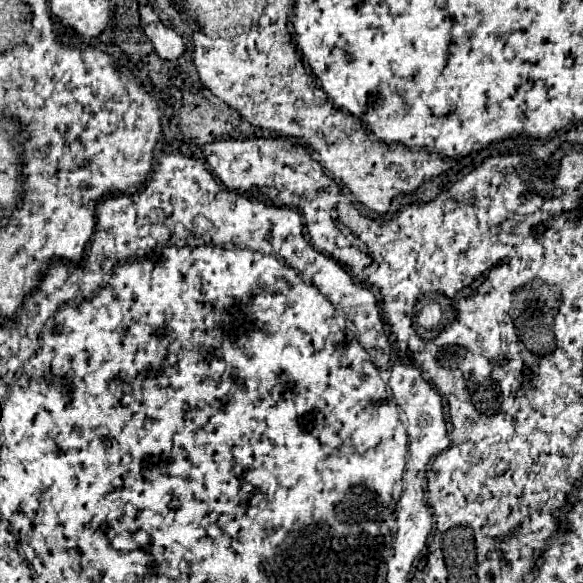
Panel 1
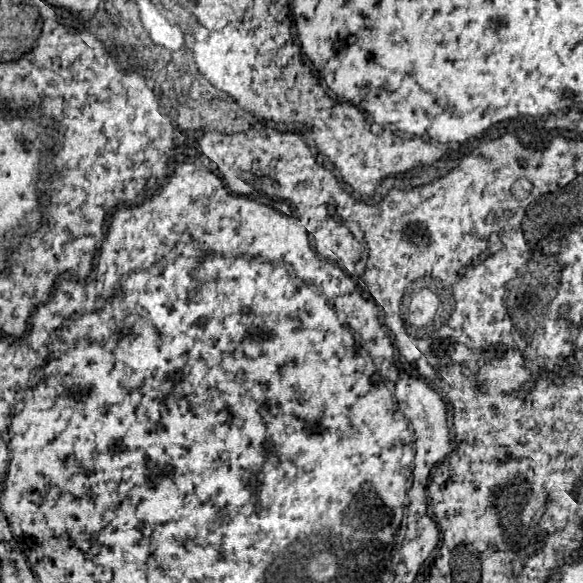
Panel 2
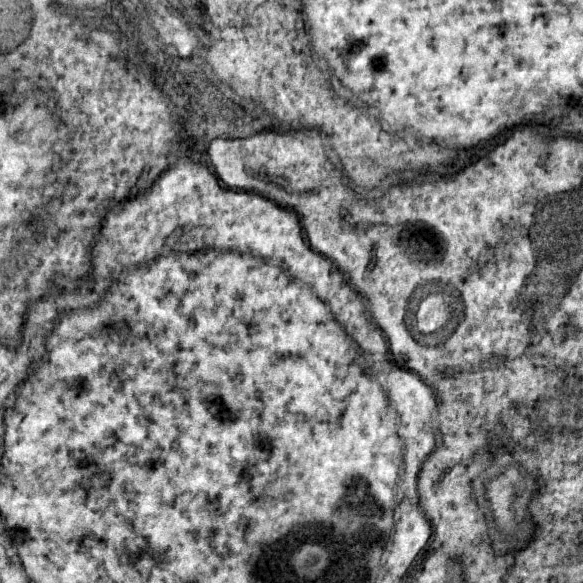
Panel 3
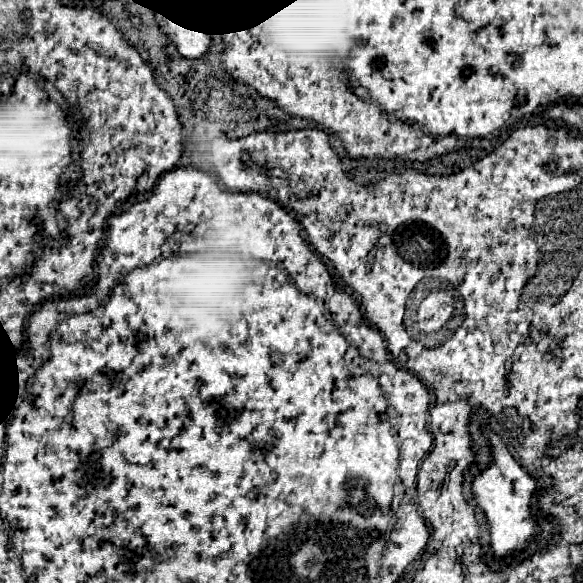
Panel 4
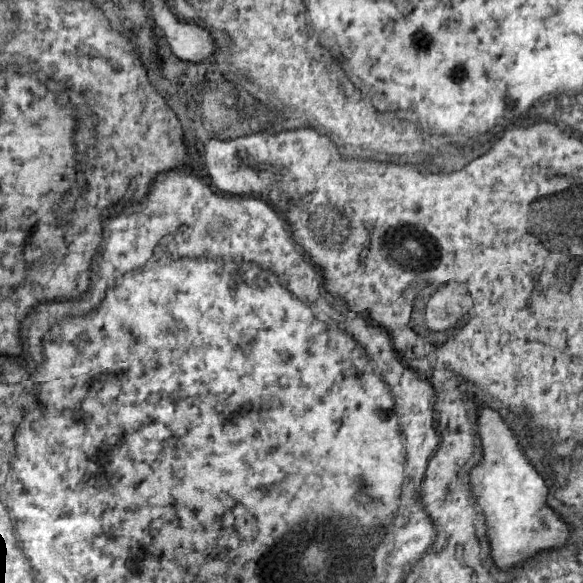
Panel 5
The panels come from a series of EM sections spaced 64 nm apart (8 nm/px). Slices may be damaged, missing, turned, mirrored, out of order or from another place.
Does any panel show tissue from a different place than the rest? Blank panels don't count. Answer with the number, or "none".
none

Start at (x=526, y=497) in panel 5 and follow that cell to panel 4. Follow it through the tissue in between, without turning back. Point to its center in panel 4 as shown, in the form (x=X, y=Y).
(x=504, y=490)

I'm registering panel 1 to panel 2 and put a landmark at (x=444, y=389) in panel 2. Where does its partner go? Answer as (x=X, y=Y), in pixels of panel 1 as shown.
(x=436, y=382)

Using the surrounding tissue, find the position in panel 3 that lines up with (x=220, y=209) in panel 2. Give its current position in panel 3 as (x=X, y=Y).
(x=212, y=202)

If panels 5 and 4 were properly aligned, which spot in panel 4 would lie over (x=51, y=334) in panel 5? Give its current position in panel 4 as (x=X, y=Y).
(x=59, y=332)

